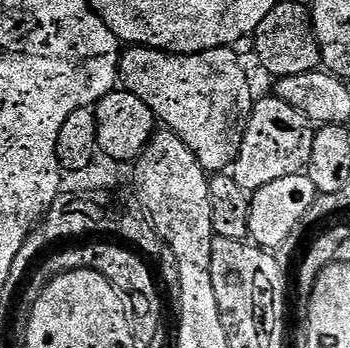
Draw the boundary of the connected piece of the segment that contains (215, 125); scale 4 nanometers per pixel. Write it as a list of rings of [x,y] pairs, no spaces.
[[[131,46],[120,55],[119,79],[122,87],[132,92],[149,106],[149,110],[170,131],[175,132],[197,158],[208,174],[226,173],[232,167],[241,150],[245,121],[251,114],[253,95],[247,72],[239,65],[234,47],[214,48],[204,52],[162,52],[156,48]]]

